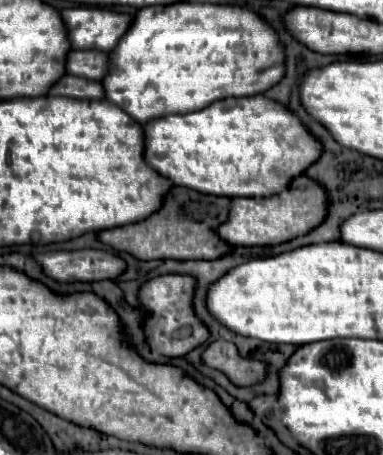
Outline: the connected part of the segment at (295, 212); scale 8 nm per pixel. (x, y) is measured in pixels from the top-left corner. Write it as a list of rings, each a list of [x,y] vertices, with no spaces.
[[[299,176],[289,190],[265,198],[233,198],[229,220],[219,226],[219,236],[233,246],[275,246],[307,234],[327,218],[327,190],[309,176]]]

